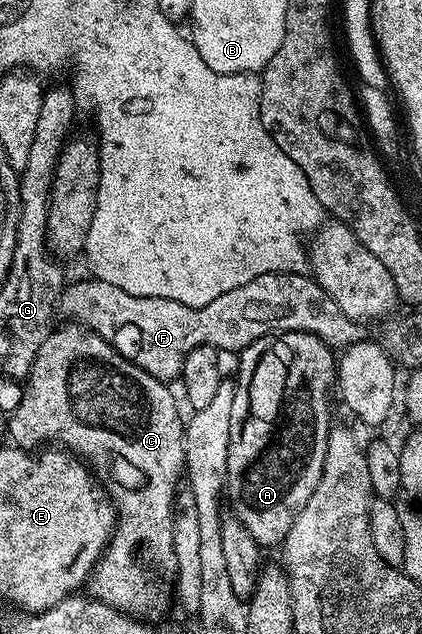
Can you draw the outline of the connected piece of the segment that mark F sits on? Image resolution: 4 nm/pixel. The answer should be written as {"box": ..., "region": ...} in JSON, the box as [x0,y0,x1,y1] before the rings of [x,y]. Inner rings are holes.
{"box":[60,271,363,381],"region":[[[277,271],[271,275],[261,275],[248,285],[240,285],[236,289],[228,289],[216,301],[203,307],[190,307],[181,299],[161,299],[160,297],[136,297],[132,293],[124,293],[116,285],[108,285],[108,281],[100,281],[93,277],[85,277],[79,283],[65,288],[60,300],[60,311],[67,315],[79,327],[95,331],[108,345],[116,348],[128,361],[132,361],[144,373],[163,381],[177,380],[182,373],[182,363],[186,355],[198,346],[214,346],[219,352],[234,351],[240,353],[248,345],[252,345],[260,337],[273,335],[279,331],[303,331],[320,337],[331,349],[345,349],[351,343],[363,338],[361,322],[349,319],[348,316],[332,301],[332,297],[313,278],[306,273],[283,273]]]}

